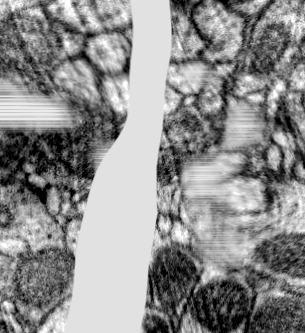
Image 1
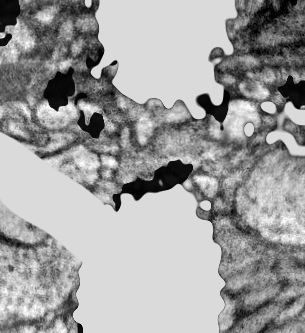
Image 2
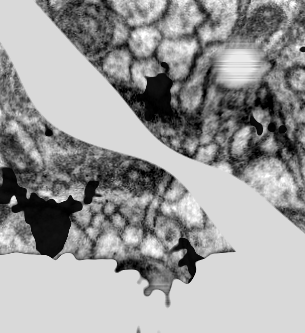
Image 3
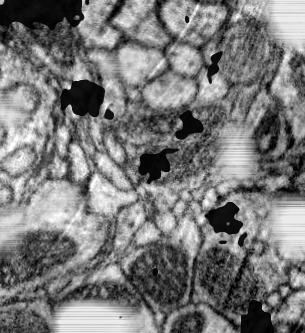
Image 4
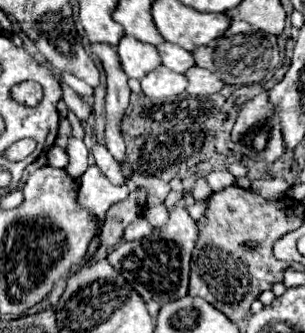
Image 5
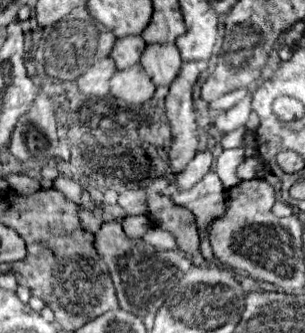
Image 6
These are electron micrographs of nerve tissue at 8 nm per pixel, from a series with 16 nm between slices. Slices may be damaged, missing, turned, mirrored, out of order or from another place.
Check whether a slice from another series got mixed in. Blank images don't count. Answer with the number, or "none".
2

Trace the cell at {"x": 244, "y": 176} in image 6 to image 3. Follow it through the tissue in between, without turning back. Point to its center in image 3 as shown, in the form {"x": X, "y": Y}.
{"x": 271, "y": 145}

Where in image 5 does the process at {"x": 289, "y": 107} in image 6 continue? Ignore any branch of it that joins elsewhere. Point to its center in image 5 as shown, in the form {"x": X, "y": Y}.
{"x": 29, "y": 94}

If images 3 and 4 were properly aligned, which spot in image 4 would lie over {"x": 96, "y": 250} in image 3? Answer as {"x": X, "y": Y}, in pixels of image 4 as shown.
{"x": 196, "y": 236}

